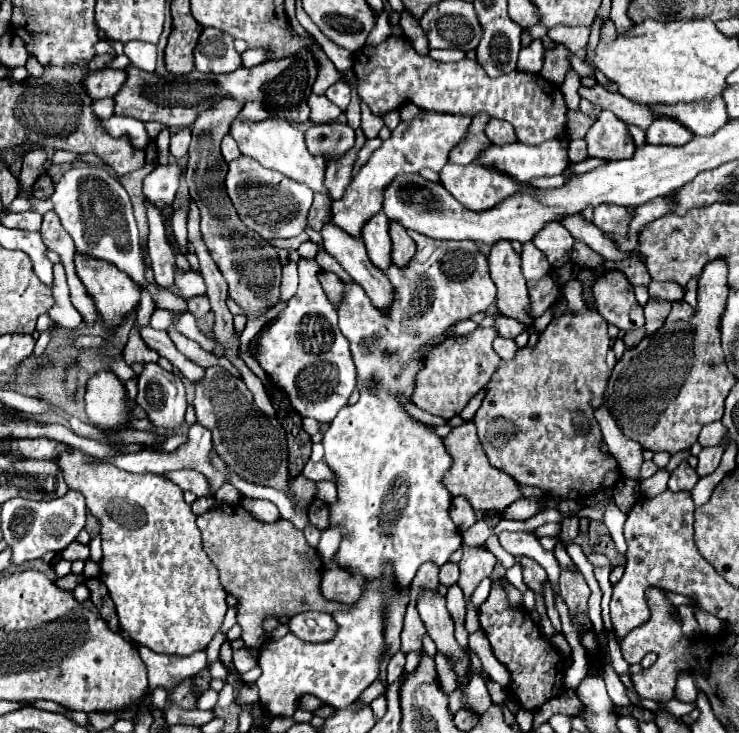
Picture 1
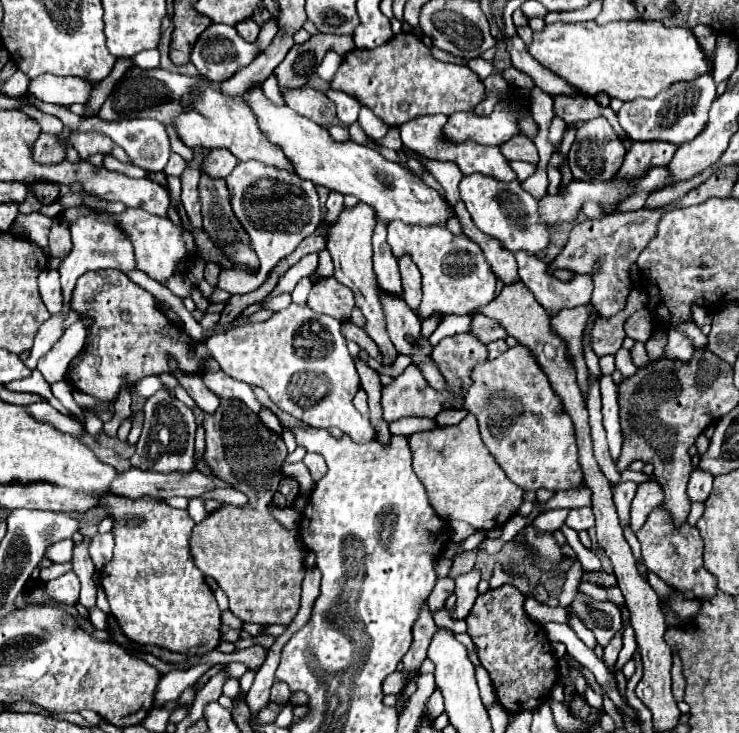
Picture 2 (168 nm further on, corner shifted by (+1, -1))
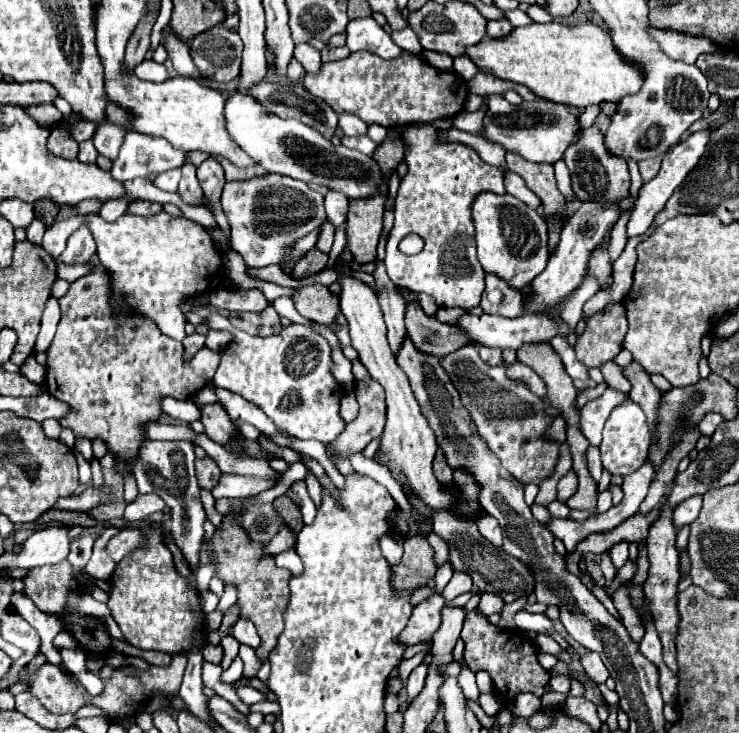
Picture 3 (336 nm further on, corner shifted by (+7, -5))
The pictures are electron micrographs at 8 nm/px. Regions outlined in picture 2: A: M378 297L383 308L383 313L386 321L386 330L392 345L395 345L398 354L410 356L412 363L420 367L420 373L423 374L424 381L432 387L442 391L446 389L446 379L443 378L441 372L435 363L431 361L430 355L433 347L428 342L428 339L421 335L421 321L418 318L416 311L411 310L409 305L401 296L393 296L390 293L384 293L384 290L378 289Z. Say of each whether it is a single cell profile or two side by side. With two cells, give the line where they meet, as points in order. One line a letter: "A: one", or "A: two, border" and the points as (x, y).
A: one

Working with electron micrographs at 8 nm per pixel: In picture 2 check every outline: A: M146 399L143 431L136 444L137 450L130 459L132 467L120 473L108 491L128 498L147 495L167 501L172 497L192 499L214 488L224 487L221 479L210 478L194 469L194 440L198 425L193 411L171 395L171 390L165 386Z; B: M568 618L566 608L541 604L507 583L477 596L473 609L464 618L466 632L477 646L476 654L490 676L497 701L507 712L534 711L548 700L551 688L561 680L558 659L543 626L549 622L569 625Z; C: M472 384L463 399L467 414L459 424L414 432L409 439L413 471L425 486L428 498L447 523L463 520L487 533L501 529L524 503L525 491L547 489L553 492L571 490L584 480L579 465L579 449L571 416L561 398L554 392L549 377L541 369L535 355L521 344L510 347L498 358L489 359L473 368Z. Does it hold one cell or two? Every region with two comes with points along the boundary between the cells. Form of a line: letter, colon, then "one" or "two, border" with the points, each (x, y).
A: two, border (132, 467), (160, 472), (188, 472), (193, 469)
B: two, border (526, 597), (522, 604), (524, 611), (542, 626)
C: two, border (469, 413), (476, 419), (481, 441), (498, 466), (516, 485), (526, 490)

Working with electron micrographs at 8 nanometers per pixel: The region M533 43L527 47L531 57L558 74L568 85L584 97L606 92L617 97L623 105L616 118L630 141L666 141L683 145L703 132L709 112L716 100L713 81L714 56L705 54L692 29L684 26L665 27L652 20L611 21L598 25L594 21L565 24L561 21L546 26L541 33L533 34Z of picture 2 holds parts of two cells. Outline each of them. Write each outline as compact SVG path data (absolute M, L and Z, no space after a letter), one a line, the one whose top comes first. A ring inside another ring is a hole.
M588 20L588 22L577 22L565 24L561 21L556 24L546 26L541 33L533 34L533 43L527 47L531 57L535 58L536 61L540 62L540 65L545 66L552 71L552 73L558 74L561 79L567 81L568 85L575 88L577 92L584 94L584 97L594 97L599 92L606 92L609 97L617 97L622 100L623 103L629 101L635 101L637 98L656 98L660 93L663 93L672 84L678 82L691 82L695 81L696 78L700 78L704 75L713 74L713 63L714 56L712 54L705 54L702 47L700 47L697 37L693 34L692 29L684 26L677 27L665 27L662 22L652 20L631 20L631 21L611 21L604 25L598 25L594 21Z
M711 75L691 82L672 84L656 98L637 98L621 106L616 118L630 141L666 141L683 145L703 132L709 112L716 100L716 84Z

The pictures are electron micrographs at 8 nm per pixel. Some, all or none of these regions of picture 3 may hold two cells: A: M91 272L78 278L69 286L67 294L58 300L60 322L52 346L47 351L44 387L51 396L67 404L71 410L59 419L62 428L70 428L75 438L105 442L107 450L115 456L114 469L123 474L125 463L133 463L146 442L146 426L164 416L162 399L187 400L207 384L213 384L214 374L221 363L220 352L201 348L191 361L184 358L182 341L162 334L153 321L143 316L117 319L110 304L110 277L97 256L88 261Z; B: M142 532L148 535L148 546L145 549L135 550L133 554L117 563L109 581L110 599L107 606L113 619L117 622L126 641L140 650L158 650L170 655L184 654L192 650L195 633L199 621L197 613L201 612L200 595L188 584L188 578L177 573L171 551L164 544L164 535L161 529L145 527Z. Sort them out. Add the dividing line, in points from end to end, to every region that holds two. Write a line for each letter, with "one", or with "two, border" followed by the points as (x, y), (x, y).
A: one
B: one

